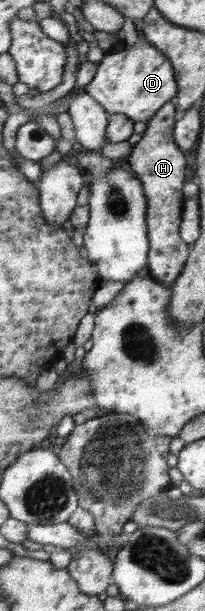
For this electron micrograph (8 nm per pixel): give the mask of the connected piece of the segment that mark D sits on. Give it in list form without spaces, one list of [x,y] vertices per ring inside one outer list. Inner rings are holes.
[[[140,38],[134,45],[118,45],[103,60],[89,85],[87,94],[97,99],[106,110],[119,112],[132,120],[147,122],[177,93],[177,71],[163,51],[155,48],[147,39]]]

